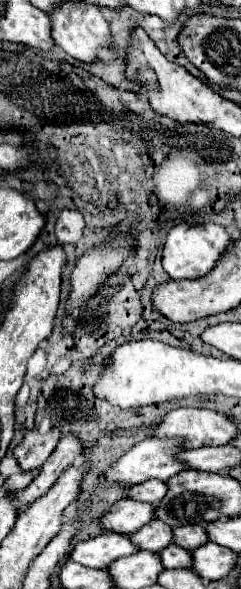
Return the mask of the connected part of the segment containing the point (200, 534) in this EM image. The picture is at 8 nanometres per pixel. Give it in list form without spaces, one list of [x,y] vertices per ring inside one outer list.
[[[187,524],[187,526],[181,526],[181,528],[175,528],[173,530],[173,542],[187,548],[187,550],[195,550],[203,544],[209,542],[207,538],[207,530],[199,524]]]

